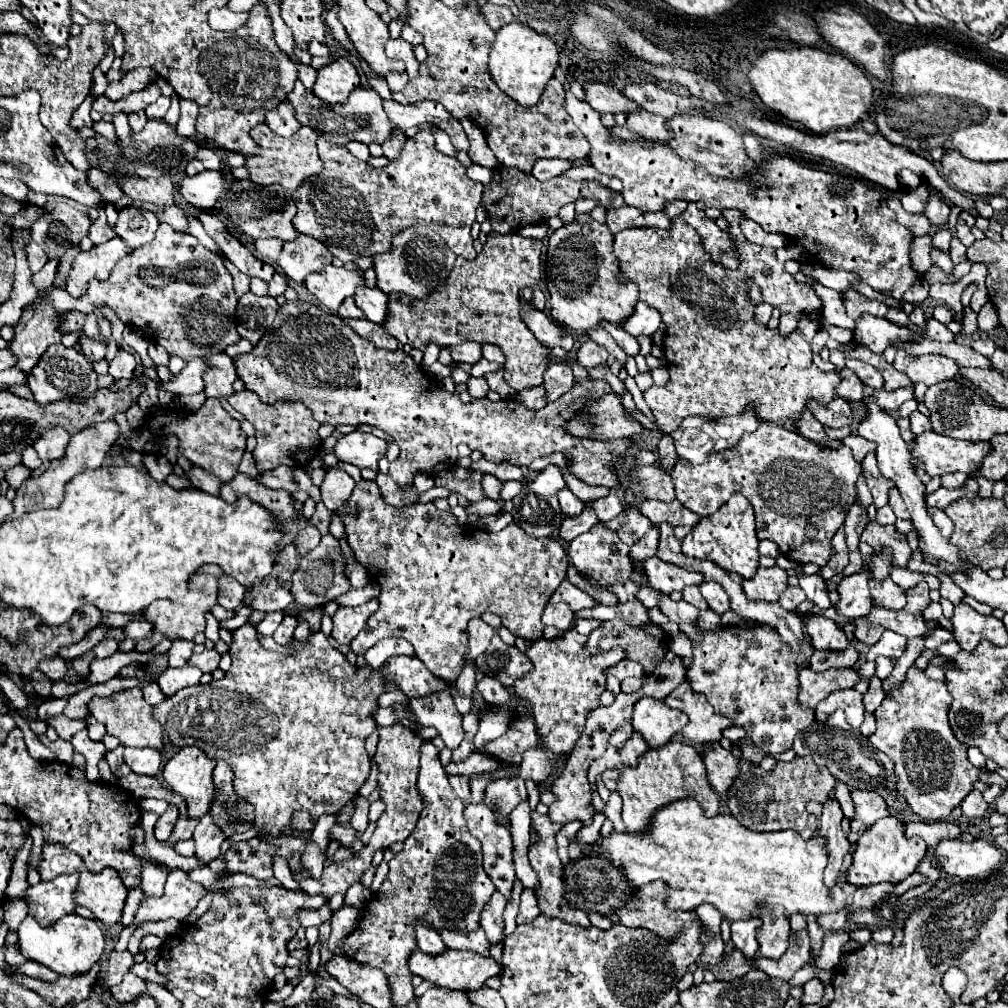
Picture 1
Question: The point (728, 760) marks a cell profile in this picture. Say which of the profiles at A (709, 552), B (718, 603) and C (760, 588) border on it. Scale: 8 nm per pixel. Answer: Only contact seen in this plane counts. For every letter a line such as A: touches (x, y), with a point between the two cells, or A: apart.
A: apart
B: apart
C: apart

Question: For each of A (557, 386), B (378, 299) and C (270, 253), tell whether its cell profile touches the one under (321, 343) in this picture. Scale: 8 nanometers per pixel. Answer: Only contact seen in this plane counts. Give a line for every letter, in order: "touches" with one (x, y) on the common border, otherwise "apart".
A: touches (562, 394)
B: apart
C: apart

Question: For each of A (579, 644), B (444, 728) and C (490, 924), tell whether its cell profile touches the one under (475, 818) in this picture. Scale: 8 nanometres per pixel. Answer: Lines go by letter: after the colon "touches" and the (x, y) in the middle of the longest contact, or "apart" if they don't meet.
A: touches (489, 807)
B: apart
C: touches (501, 893)

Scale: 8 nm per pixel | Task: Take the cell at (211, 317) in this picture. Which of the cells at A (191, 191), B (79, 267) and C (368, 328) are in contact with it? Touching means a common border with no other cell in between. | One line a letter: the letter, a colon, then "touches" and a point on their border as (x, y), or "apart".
A: apart
B: touches (106, 278)
C: apart

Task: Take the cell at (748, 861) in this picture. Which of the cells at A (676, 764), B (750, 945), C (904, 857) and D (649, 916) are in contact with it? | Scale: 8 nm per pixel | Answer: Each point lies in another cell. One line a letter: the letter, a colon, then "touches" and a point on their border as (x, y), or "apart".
A: touches (670, 802)
B: touches (744, 918)
C: touches (869, 885)
D: touches (664, 894)

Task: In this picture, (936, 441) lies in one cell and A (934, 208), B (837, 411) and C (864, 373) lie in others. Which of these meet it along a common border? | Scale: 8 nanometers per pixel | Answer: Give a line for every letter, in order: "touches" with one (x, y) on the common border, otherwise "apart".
A: apart
B: apart
C: apart

